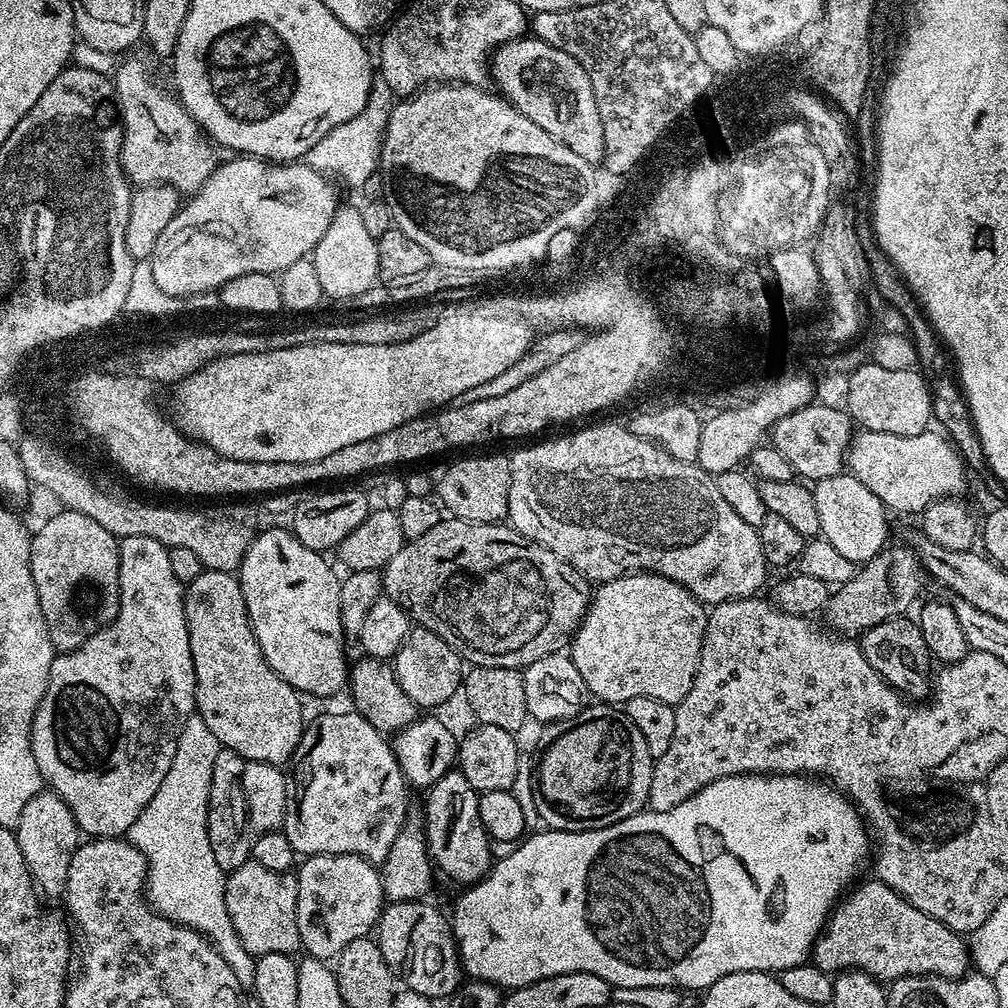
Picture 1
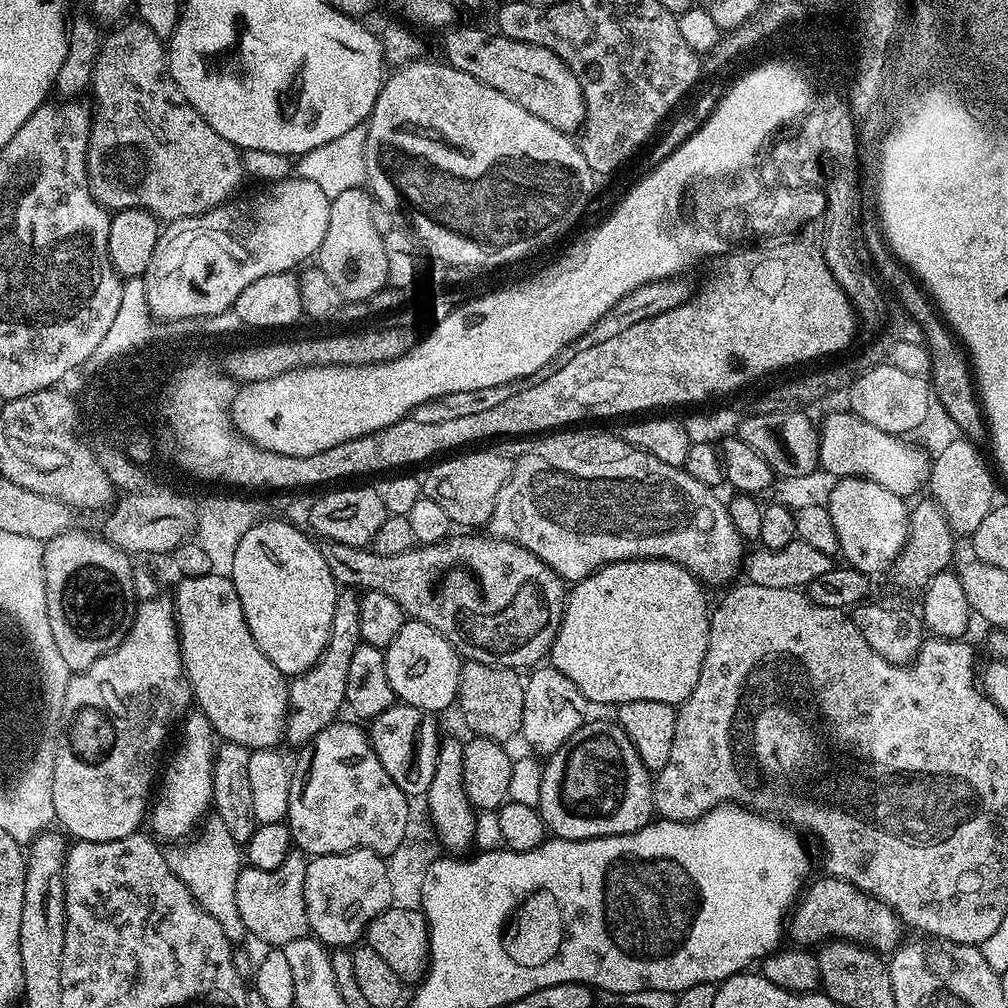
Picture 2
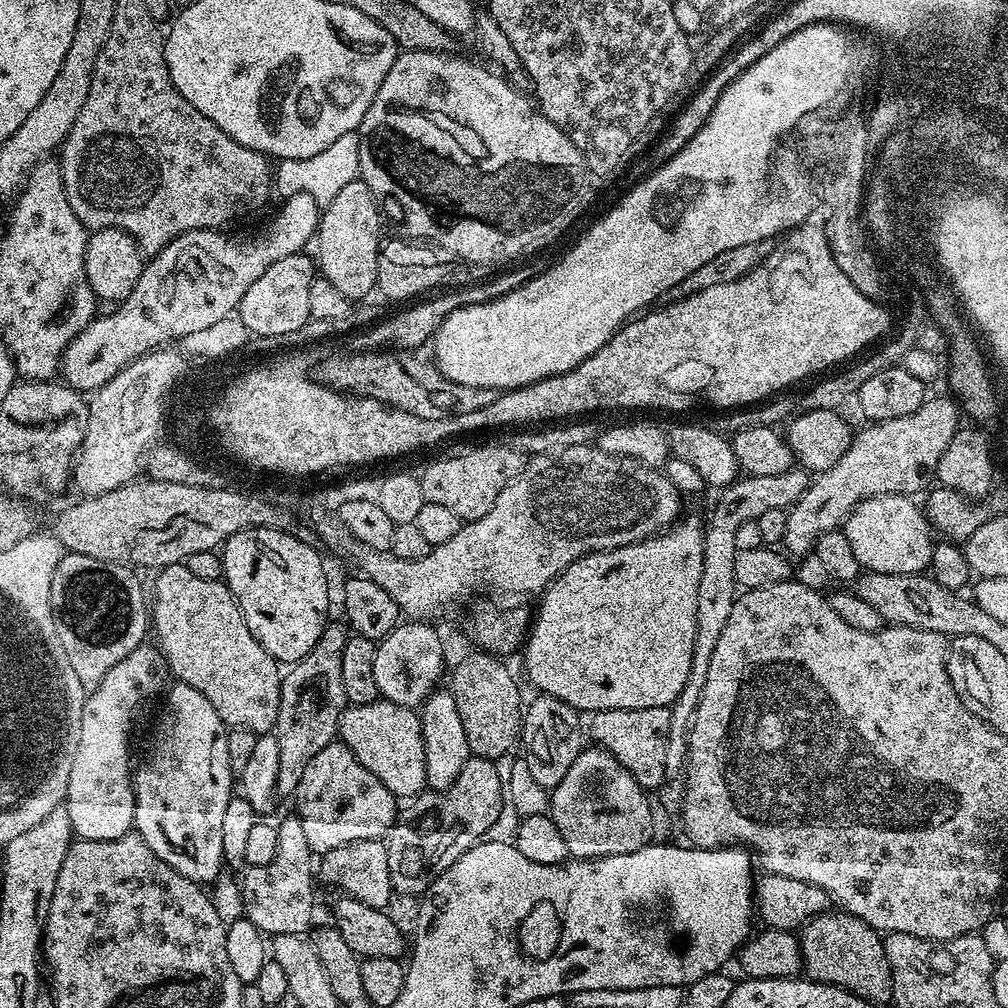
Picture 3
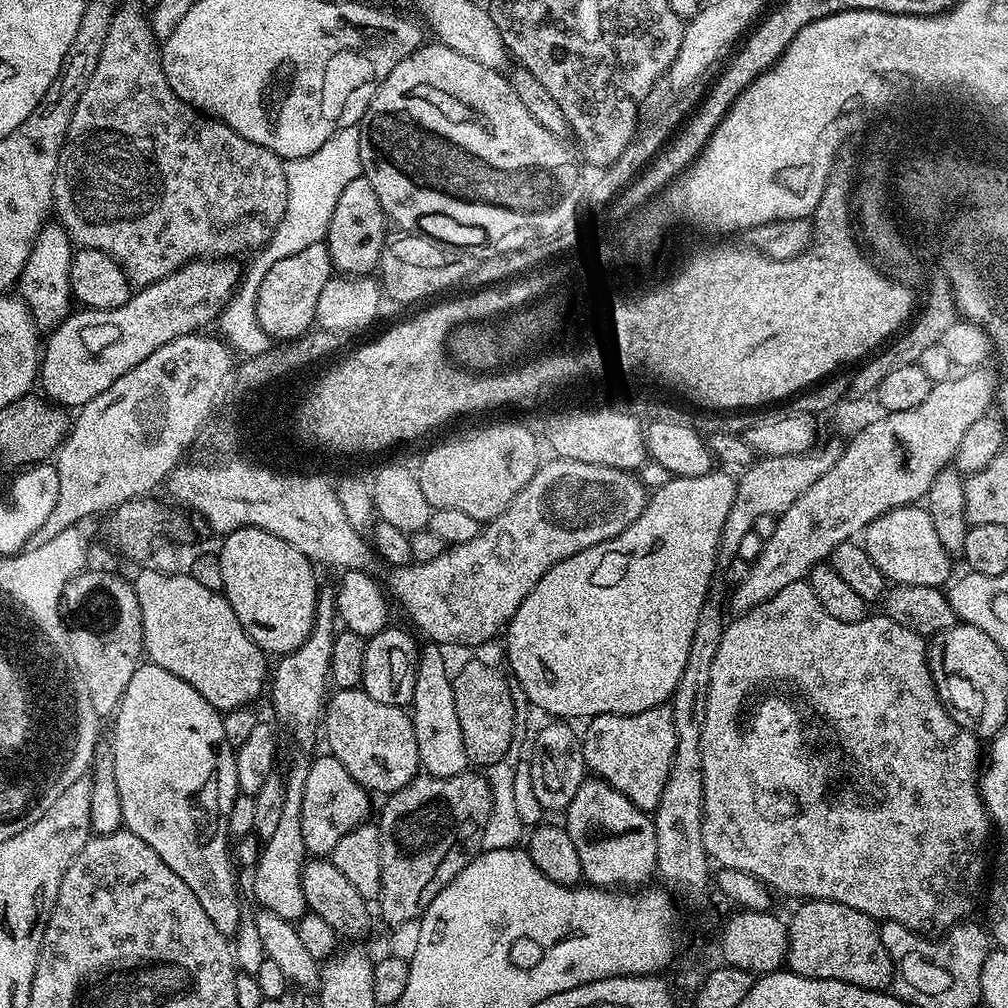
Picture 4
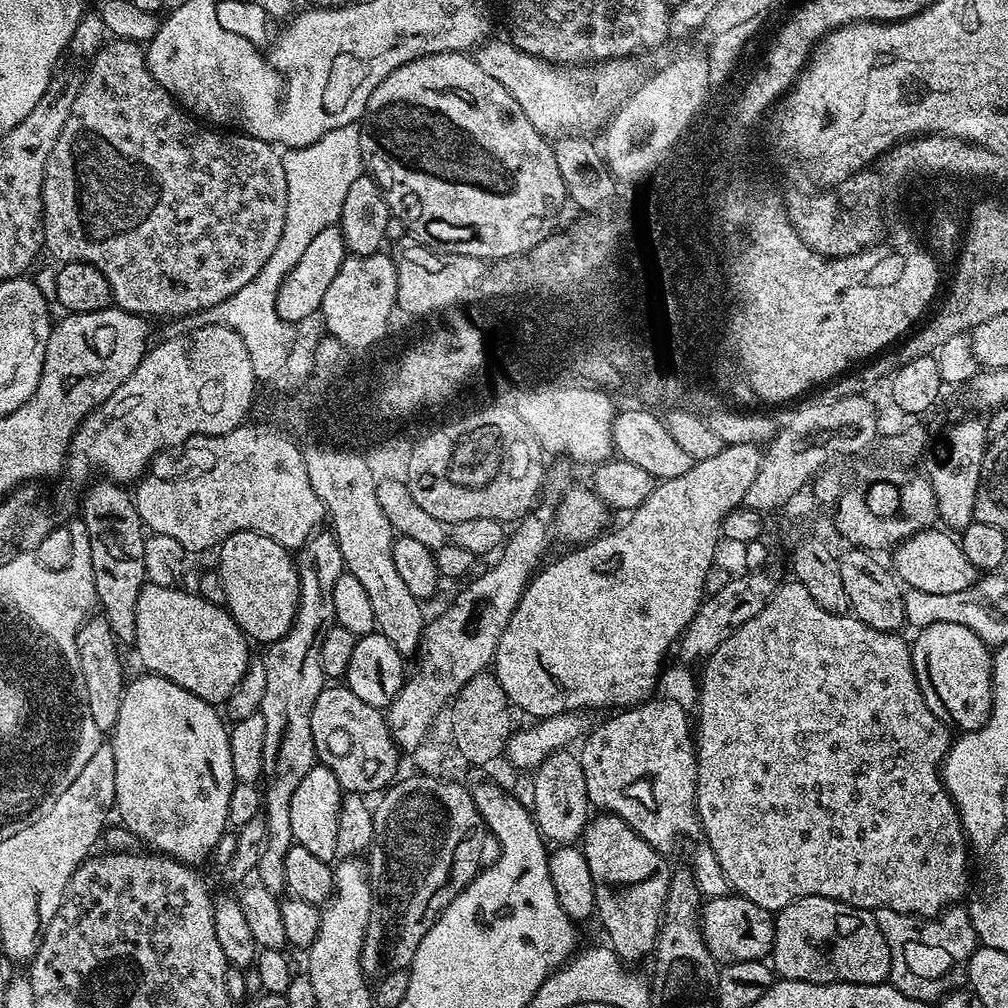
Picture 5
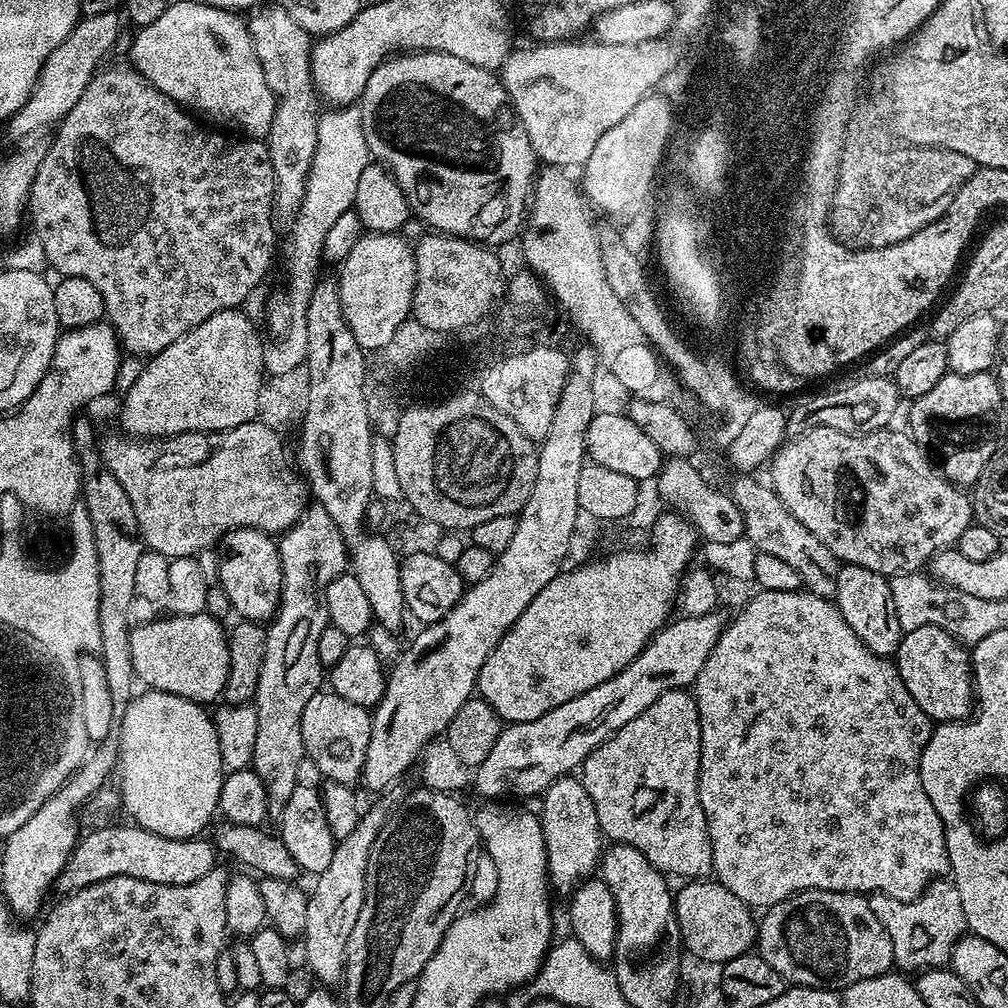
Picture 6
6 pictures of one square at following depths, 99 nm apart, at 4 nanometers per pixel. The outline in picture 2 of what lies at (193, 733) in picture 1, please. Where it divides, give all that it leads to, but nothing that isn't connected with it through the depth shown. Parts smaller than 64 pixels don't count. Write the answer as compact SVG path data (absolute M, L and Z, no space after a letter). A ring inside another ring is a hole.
M218 815L207 817L203 832L205 836L200 840L173 847L176 849L172 851L169 849L166 854L167 862L192 896L219 922L228 940L238 944L248 934L237 906L237 880L242 867L242 850Z

